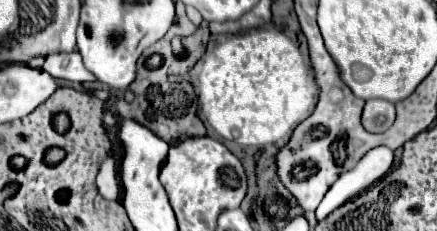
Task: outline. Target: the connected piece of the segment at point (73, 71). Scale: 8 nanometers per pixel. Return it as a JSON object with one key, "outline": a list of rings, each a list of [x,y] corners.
{"outline":[[[80,52],[50,54],[50,56],[46,56],[46,62],[44,62],[42,68],[46,72],[50,72],[54,78],[62,78],[62,80],[68,80],[68,82],[70,80],[76,80],[76,82],[94,80],[94,74],[84,68]]]}

